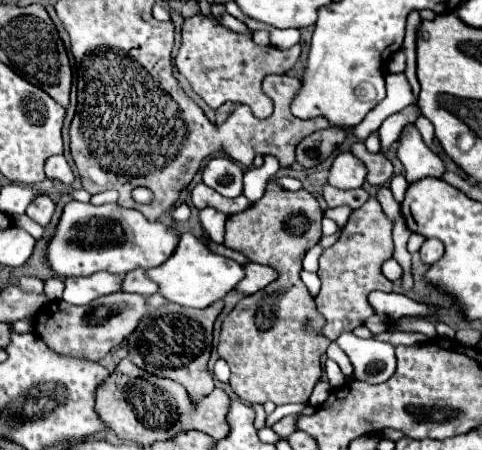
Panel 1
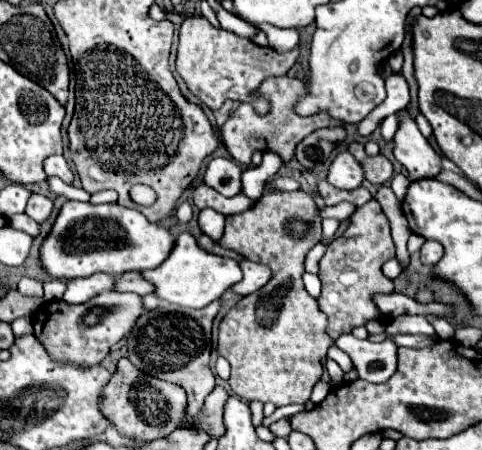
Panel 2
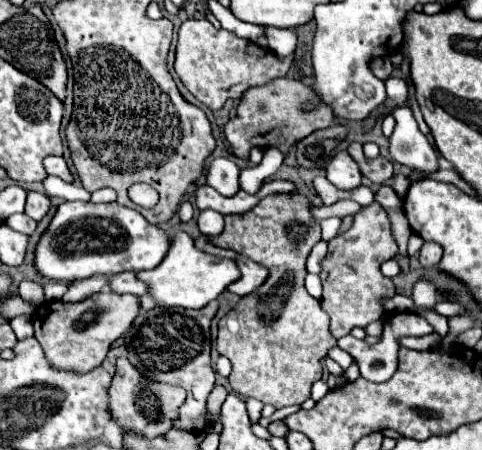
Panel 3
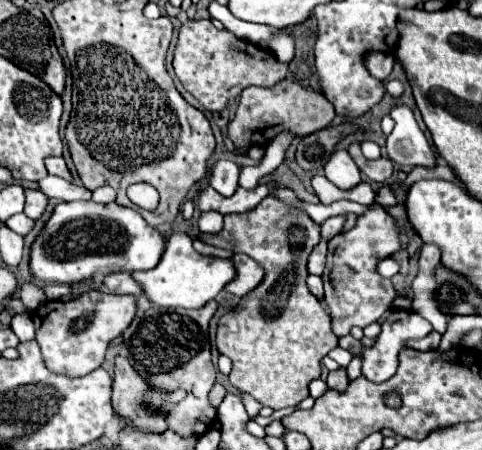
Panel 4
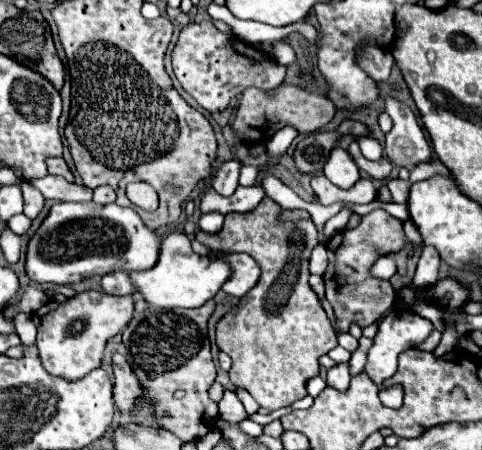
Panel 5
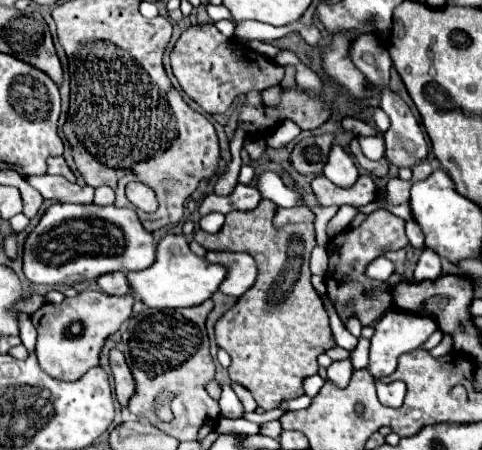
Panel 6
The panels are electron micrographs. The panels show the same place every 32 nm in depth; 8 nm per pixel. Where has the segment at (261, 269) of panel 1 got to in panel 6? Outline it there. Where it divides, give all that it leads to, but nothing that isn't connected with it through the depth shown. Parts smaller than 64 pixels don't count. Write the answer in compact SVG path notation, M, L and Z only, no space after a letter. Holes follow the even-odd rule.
M208 252L206 254L208 262L222 264L226 268L226 278L220 284L220 292L228 296L242 296L256 280L256 262L252 260L250 254L242 252Z

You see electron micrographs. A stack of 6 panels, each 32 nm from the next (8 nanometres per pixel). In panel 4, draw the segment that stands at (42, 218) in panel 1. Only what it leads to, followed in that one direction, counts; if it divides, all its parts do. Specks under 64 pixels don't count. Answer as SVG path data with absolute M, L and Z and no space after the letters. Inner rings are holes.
M24 188L24 196L26 196L26 206L24 206L24 214L32 220L40 218L40 214L44 212L48 198L40 192L40 190L32 190L32 188Z

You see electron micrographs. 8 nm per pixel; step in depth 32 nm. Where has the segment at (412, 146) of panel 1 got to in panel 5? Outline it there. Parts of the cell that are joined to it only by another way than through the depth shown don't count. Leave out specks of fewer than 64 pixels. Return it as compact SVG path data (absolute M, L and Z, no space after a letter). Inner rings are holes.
M386 96L384 110L394 122L392 130L386 134L386 144L384 144L390 162L406 168L412 168L420 162L428 162L432 150L412 110L394 96Z

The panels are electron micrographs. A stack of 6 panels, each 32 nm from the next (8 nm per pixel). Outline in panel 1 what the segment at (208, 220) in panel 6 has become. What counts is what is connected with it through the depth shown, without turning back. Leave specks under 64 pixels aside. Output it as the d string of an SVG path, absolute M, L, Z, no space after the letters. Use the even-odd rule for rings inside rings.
M204 208L200 210L200 224L204 228L204 232L216 242L220 244L224 240L224 222L226 222L226 214L214 210L214 208Z

